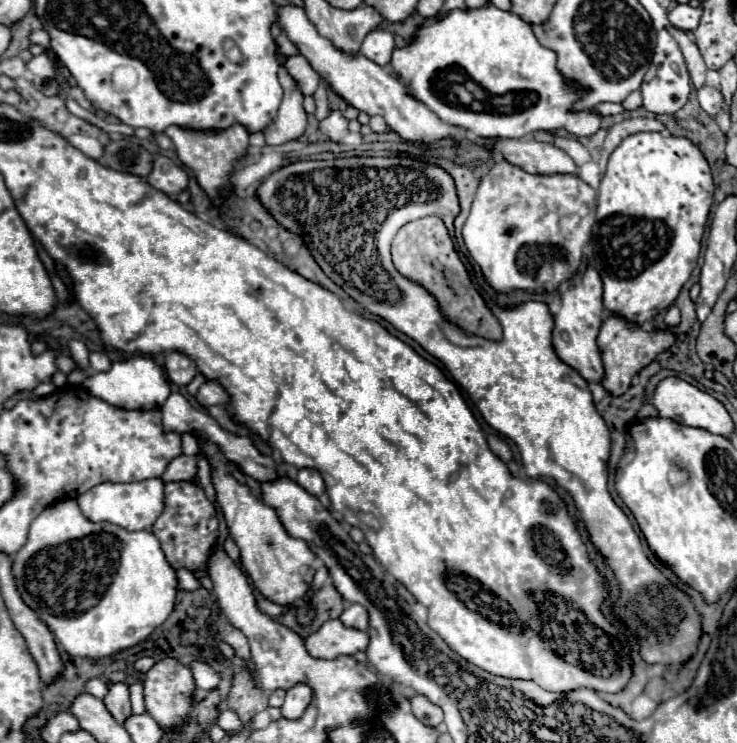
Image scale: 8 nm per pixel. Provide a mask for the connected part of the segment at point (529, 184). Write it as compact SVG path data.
M498 159L480 181L462 235L472 261L496 291L554 291L562 283L574 283L578 279L582 247L590 241L594 213L596 191L582 179L574 175L530 175L506 159Z

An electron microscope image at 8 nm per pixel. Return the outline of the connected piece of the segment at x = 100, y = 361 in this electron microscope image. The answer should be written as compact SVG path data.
M94 351L89 355L90 366L94 371L102 373L102 371L108 371L112 361L108 359L108 355L103 351Z

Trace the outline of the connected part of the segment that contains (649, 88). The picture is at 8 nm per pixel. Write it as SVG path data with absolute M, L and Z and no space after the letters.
M666 29L658 31L658 43L654 49L654 57L642 81L640 91L644 97L644 107L652 113L670 113L674 111L674 107L684 105L690 95L690 75L688 75L682 51L678 49L678 43L672 39L672 35Z

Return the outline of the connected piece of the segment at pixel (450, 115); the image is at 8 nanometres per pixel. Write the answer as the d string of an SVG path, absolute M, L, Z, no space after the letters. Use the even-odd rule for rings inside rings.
M488 3L482 9L454 9L444 19L428 19L424 25L420 25L414 41L402 49L396 49L392 55L394 71L408 81L408 93L418 97L428 109L432 109L444 123L464 127L480 137L510 137L520 139L524 135L530 135L534 131L554 131L554 129L566 129L568 133L576 137L590 137L600 129L602 117L594 109L582 109L574 111L572 105L586 95L586 89L574 81L568 81L558 69L556 69L556 53L538 45L538 39L534 33L530 33L530 25L522 21L518 15L502 11ZM458 71L466 77L470 77L486 97L482 101L472 101L468 105L462 105L452 95L452 83L448 81L448 73Z

